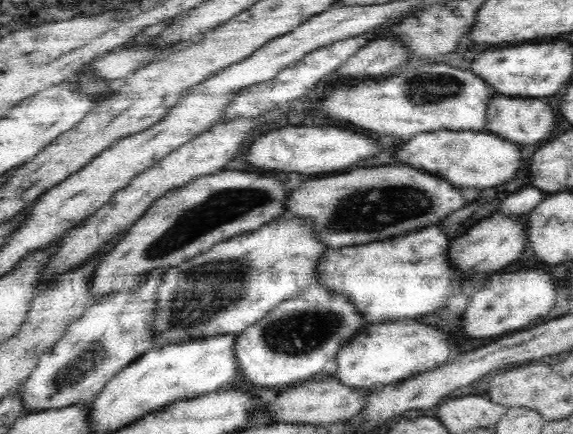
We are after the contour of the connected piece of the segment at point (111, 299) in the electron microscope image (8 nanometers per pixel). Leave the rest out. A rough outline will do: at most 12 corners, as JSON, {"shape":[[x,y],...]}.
{"shape":[[165,268],[98,298],[20,387],[24,413],[92,403],[154,348]]}

